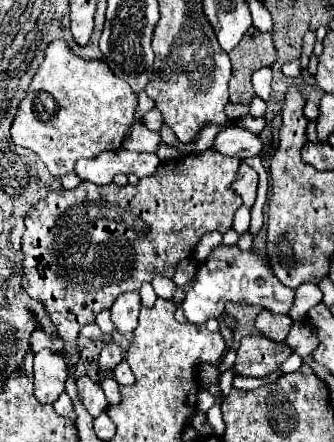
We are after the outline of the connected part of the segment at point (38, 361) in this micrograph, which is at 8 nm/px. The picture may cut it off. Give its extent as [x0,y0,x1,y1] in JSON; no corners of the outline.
[34,350,66,404]

